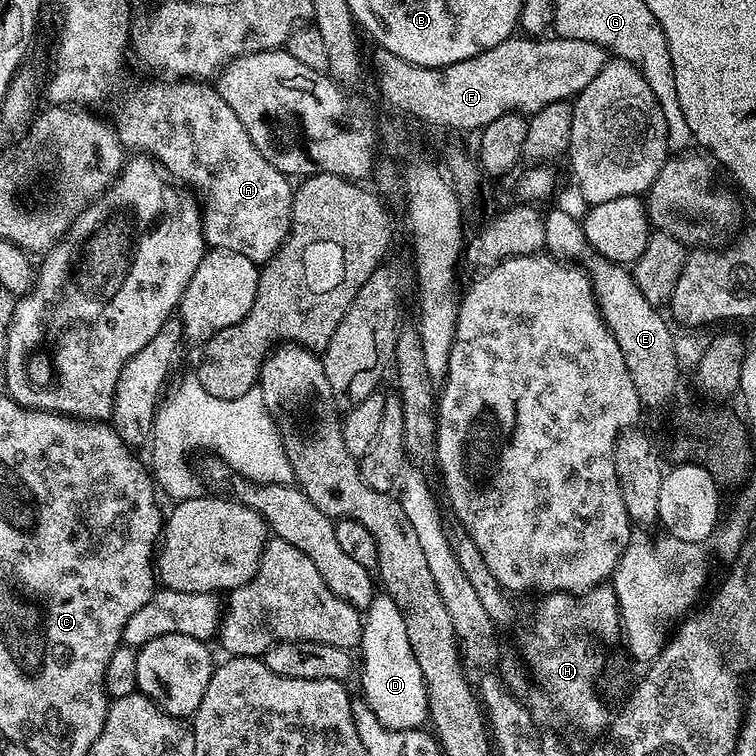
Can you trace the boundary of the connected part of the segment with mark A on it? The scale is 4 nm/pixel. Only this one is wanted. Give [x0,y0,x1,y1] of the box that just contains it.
[116,78,294,266]

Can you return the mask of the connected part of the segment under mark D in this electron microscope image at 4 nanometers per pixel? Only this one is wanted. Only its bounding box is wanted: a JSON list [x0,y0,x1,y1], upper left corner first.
[361,592,428,729]

